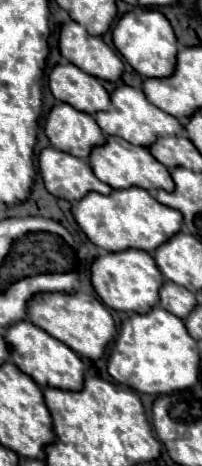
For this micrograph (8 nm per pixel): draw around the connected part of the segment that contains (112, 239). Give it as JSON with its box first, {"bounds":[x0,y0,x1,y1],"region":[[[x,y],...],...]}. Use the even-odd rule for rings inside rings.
{"bounds":[72,187,182,251],"region":[[[128,187],[114,189],[110,195],[88,193],[76,205],[72,205],[72,215],[86,237],[106,251],[124,251],[124,249],[142,249],[154,251],[160,243],[168,241],[182,227],[180,211],[158,203],[146,189]]]}

